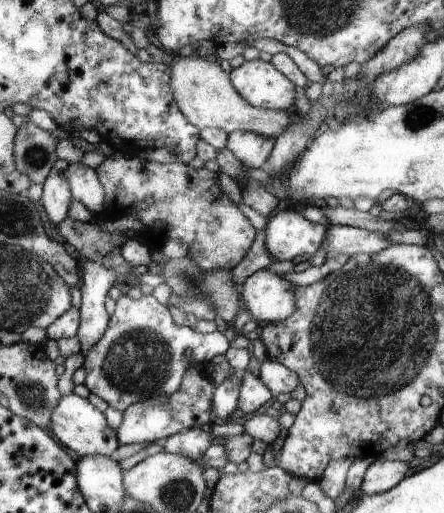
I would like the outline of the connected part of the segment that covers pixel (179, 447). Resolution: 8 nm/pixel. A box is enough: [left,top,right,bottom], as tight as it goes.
[161,428,213,460]

